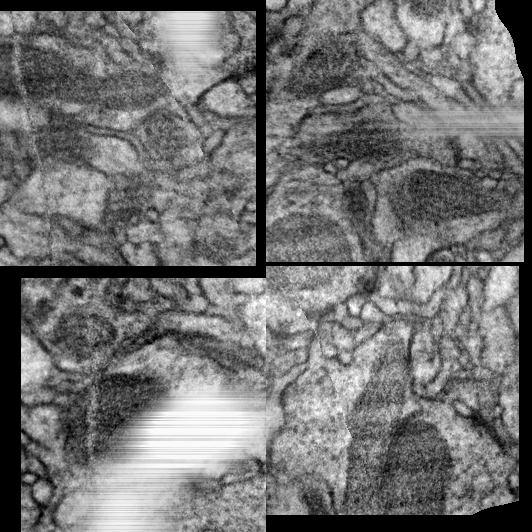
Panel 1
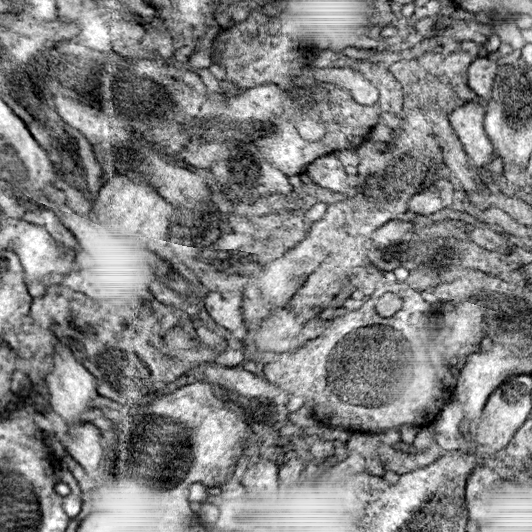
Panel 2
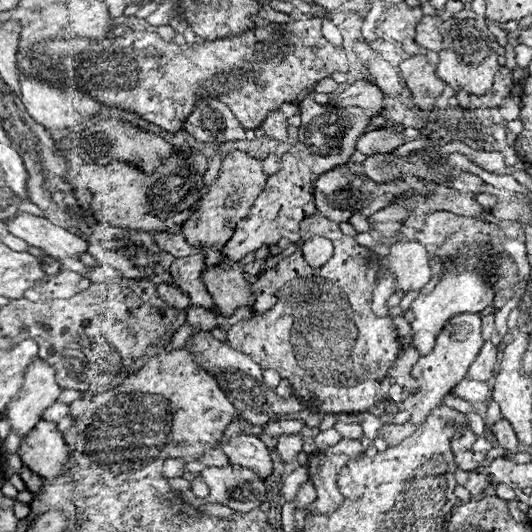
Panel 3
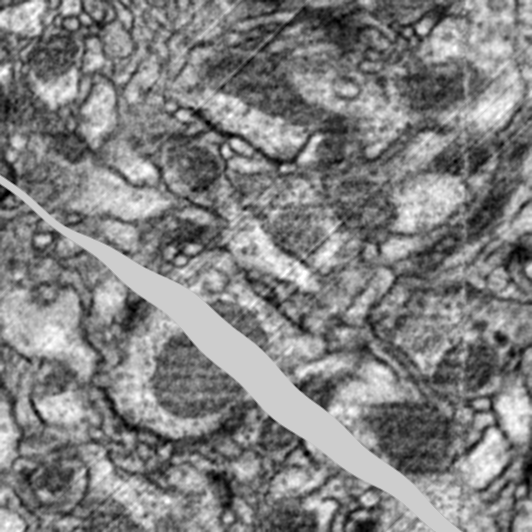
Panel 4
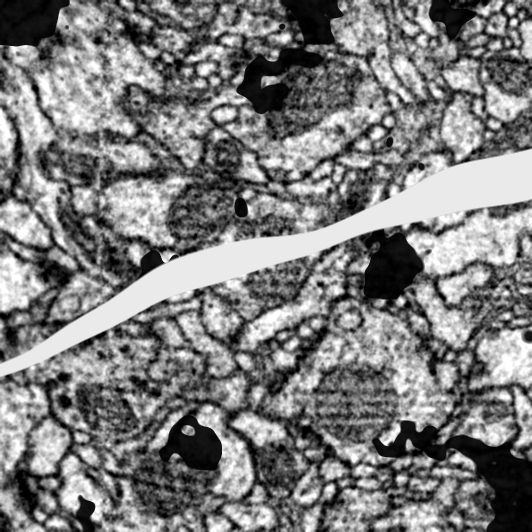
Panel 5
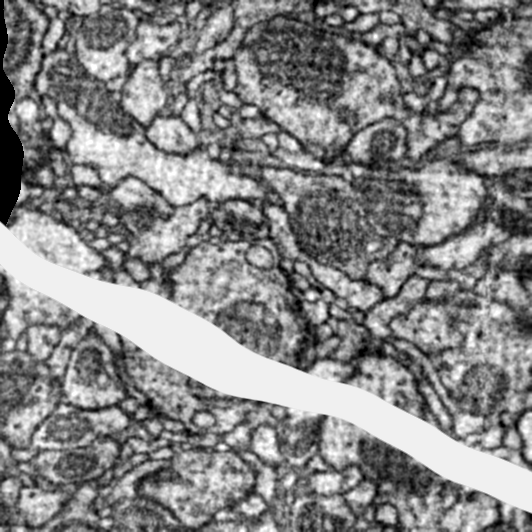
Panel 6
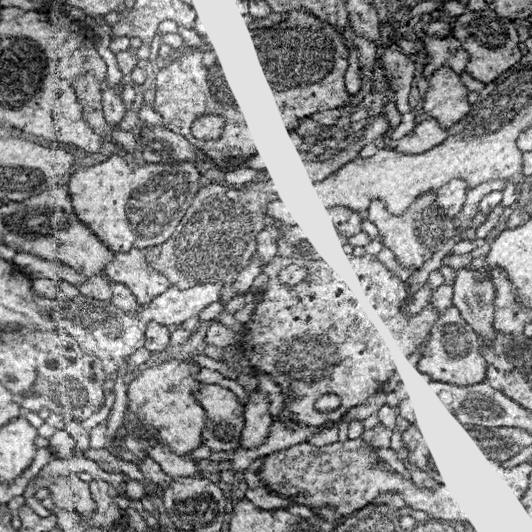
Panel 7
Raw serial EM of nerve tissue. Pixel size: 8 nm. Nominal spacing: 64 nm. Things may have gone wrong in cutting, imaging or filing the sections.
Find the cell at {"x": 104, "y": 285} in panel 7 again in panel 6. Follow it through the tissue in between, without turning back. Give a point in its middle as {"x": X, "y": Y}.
{"x": 435, "y": 292}

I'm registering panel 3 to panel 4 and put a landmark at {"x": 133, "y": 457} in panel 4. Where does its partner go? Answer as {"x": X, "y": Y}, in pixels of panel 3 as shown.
{"x": 402, "y": 422}

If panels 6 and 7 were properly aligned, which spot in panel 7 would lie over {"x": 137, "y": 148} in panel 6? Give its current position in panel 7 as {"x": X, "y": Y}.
{"x": 447, "y": 154}

